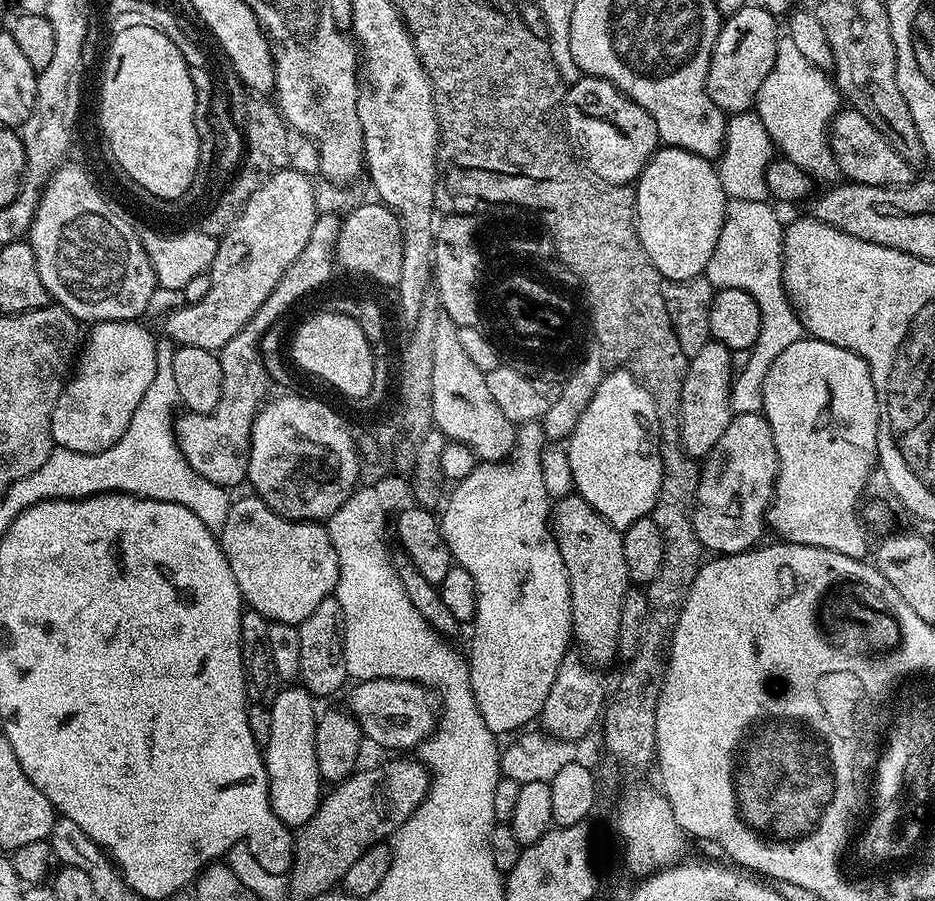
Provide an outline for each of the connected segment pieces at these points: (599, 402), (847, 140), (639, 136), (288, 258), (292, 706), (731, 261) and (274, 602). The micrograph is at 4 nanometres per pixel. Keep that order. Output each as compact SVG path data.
M612 370L604 377L598 386L594 398L590 398L590 406L578 418L578 426L574 426L572 435L566 441L566 451L569 458L570 470L573 474L575 491L606 522L610 522L621 530L630 527L638 518L651 516L654 506L658 502L658 490L662 486L664 473L664 457L662 448L656 445L658 437L658 421L654 398L646 390L631 371Z
M844 106L837 111L828 130L828 145L832 148L839 175L851 183L883 188L903 188L913 183L914 165L906 162L906 158L902 158L886 138L882 138L874 122L858 114L856 108Z
M581 75L580 79L565 91L562 123L569 141L574 142L578 152L578 147L580 147L579 155L582 157L583 163L594 174L598 174L598 178L611 184L632 184L639 180L640 171L655 156L657 147L661 143L658 126L654 126L652 115L646 110L642 110L642 106L638 106L638 102L634 102L626 94L622 94L622 90L618 90L610 82L597 76Z
M286 167L275 172L254 194L223 237L218 240L214 262L208 269L210 290L197 304L185 304L163 317L164 333L176 346L194 346L219 353L220 349L250 322L250 318L270 298L278 278L286 274L290 262L302 254L302 246L314 230L318 215L311 175Z
M284 686L268 708L270 742L262 748L264 769L268 775L268 801L274 815L293 830L310 822L322 799L318 758L314 755L316 704L317 701L302 686Z
M729 200L724 208L722 234L718 234L718 246L710 254L710 262L704 267L703 275L712 281L713 289L737 288L746 290L762 314L762 326L758 330L758 342L747 353L748 361L739 365L732 381L730 402L733 413L760 412L763 409L762 386L774 358L805 335L803 324L796 309L788 301L784 288L784 229L776 212L768 202L742 202Z
M248 494L241 500L233 499L230 514L226 514L226 526L220 528L218 539L220 549L226 554L226 562L230 562L230 570L234 570L234 582L238 582L243 603L270 622L299 626L314 614L318 602L335 593L340 577L338 554L323 523L288 520L266 506L255 494Z

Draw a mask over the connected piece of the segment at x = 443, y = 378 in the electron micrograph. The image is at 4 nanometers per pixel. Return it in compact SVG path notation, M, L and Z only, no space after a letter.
M440 318L436 321L434 330L434 394L432 395L432 405L434 414L432 415L433 425L449 441L465 444L472 448L472 452L480 462L491 462L494 460L507 460L512 447L516 444L517 425L512 423L506 414L502 414L498 402L490 395L490 390L486 386L484 372L470 362L470 354L466 354L466 349L462 347L460 329L456 324L447 318Z

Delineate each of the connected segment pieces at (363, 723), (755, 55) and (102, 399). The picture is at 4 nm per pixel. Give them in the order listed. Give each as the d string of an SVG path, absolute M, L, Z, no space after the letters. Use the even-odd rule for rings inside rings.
M374 678L358 680L347 689L347 711L352 713L358 722L360 731L369 741L372 740L380 748L412 748L419 749L422 741L432 735L437 713L434 704L428 701L429 689L412 680L391 680L390 678Z
M751 6L738 9L721 23L710 58L706 90L714 106L726 114L746 112L755 105L758 90L762 90L762 82L766 82L766 74L770 74L774 66L776 41L782 35L781 29L776 29L776 24L777 17Z
M101 320L93 323L89 332L87 329L74 371L54 406L52 442L55 447L94 454L114 446L126 434L126 426L130 426L130 418L134 418L134 410L138 410L142 394L150 390L156 373L158 340L142 325L134 320Z

